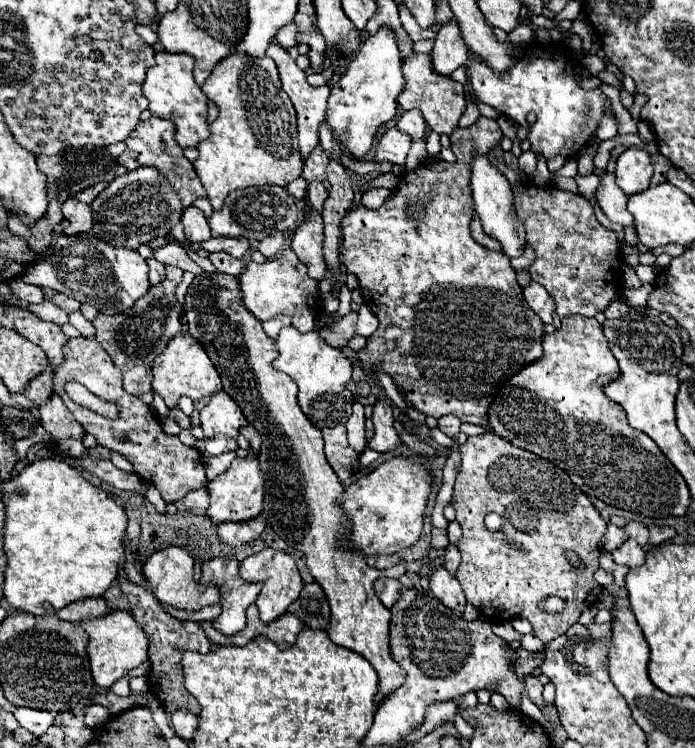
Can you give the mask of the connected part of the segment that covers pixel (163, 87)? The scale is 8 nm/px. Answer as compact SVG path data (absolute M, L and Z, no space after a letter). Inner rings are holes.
M166 50L156 52L156 64L146 72L142 86L142 92L149 102L148 110L152 116L171 119L177 128L176 142L182 148L194 148L198 142L208 138L206 96L202 90L196 88L196 82L192 76L194 65L195 59L190 54L170 54ZM188 90L198 90L198 94L188 96Z

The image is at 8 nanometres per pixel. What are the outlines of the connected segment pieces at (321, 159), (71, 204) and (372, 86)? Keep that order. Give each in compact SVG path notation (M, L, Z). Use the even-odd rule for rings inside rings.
M316 148L312 158L308 158L308 162L304 162L304 170L302 170L302 178L310 184L312 180L322 182L326 188L330 186L328 178L326 178L326 166L328 166L328 158L322 154L322 148Z
M68 198L62 204L62 214L70 222L64 228L64 234L76 236L76 234L82 234L82 232L90 232L90 228L92 228L92 212L90 212L88 204L84 204L84 202L76 200L76 198Z
M380 28L378 34L368 36L360 52L350 60L346 72L340 80L330 88L328 108L326 108L326 124L332 130L332 136L340 146L348 148L354 160L364 160L370 152L376 132L380 126L390 122L396 116L396 98L404 88L402 76L402 60L400 50L396 46L396 38L392 30Z

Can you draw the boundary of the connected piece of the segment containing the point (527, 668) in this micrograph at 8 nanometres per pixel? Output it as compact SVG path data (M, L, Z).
M518 648L518 660L514 664L516 676L522 680L524 676L528 676L542 662L544 662L544 652L528 652L524 648Z

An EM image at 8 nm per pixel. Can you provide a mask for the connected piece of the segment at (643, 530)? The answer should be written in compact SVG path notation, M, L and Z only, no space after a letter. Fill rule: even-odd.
M628 522L626 528L624 528L624 532L626 532L630 538L636 538L642 546L648 544L648 528L646 528L644 524L640 524L640 522Z

